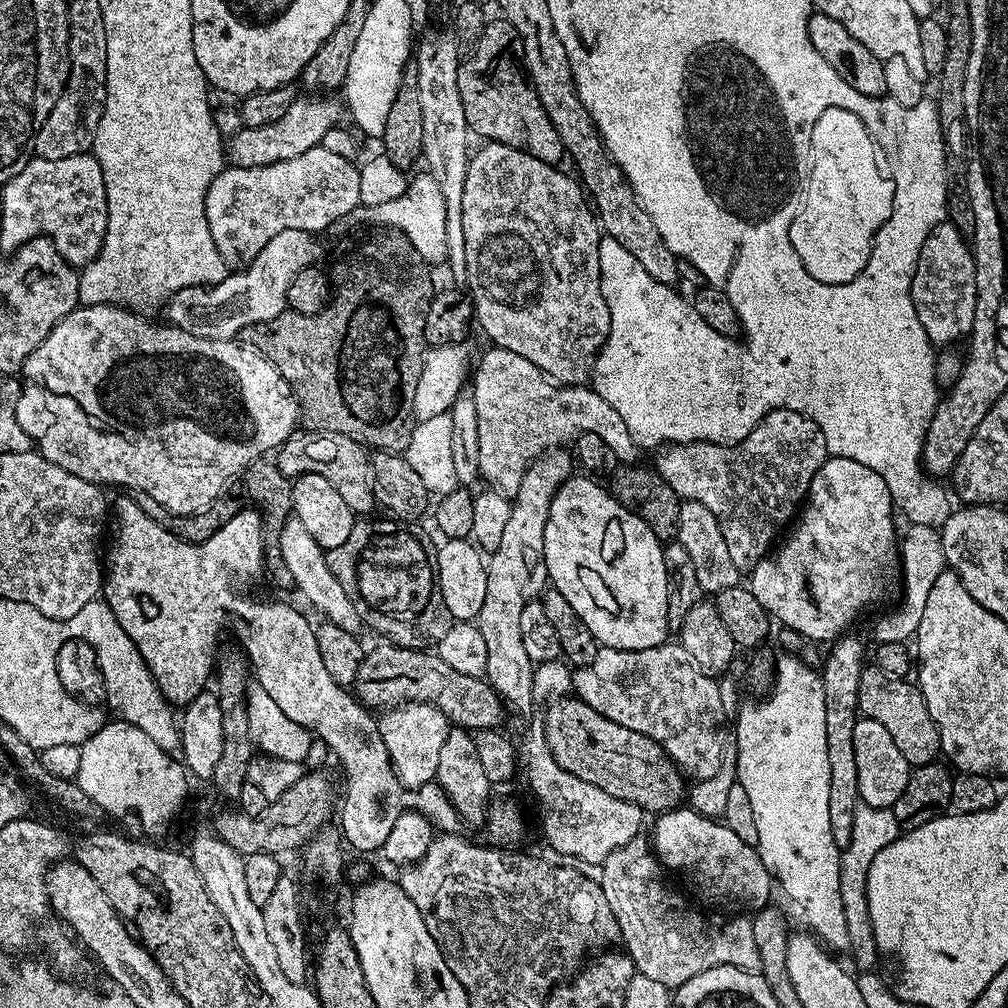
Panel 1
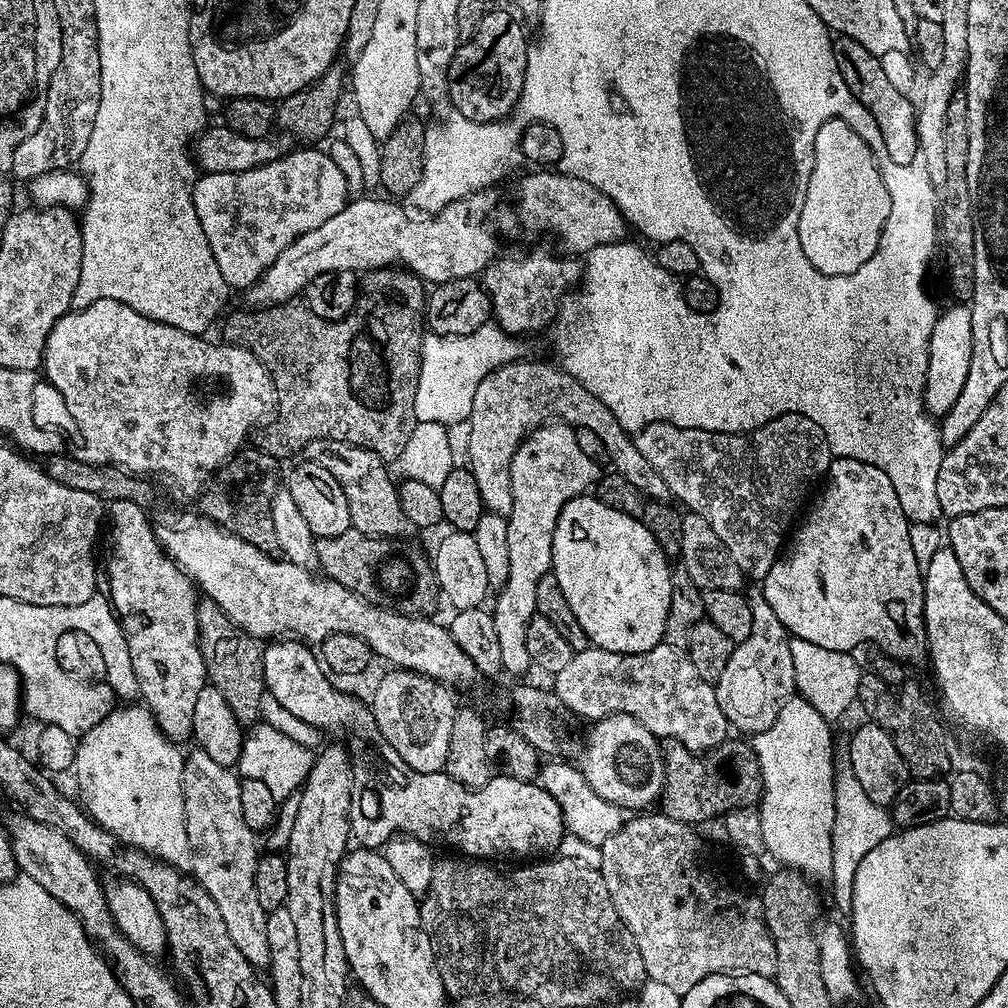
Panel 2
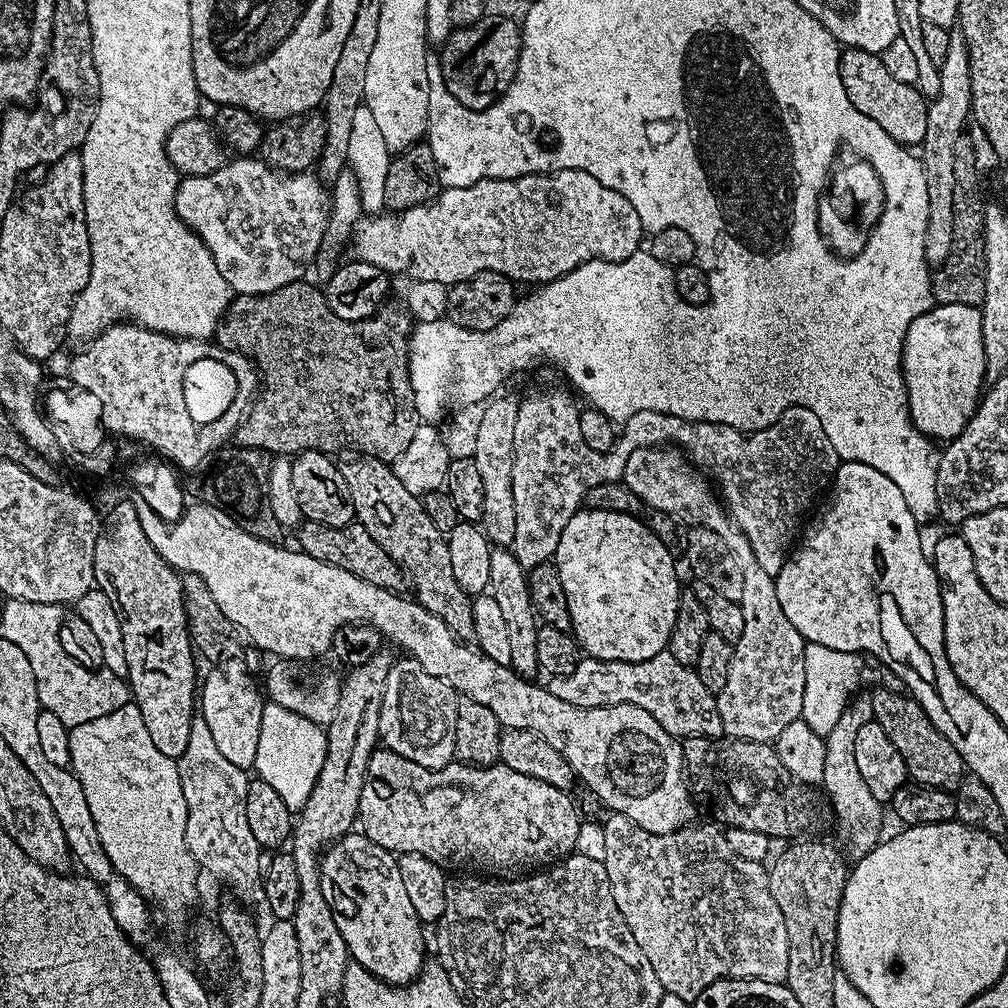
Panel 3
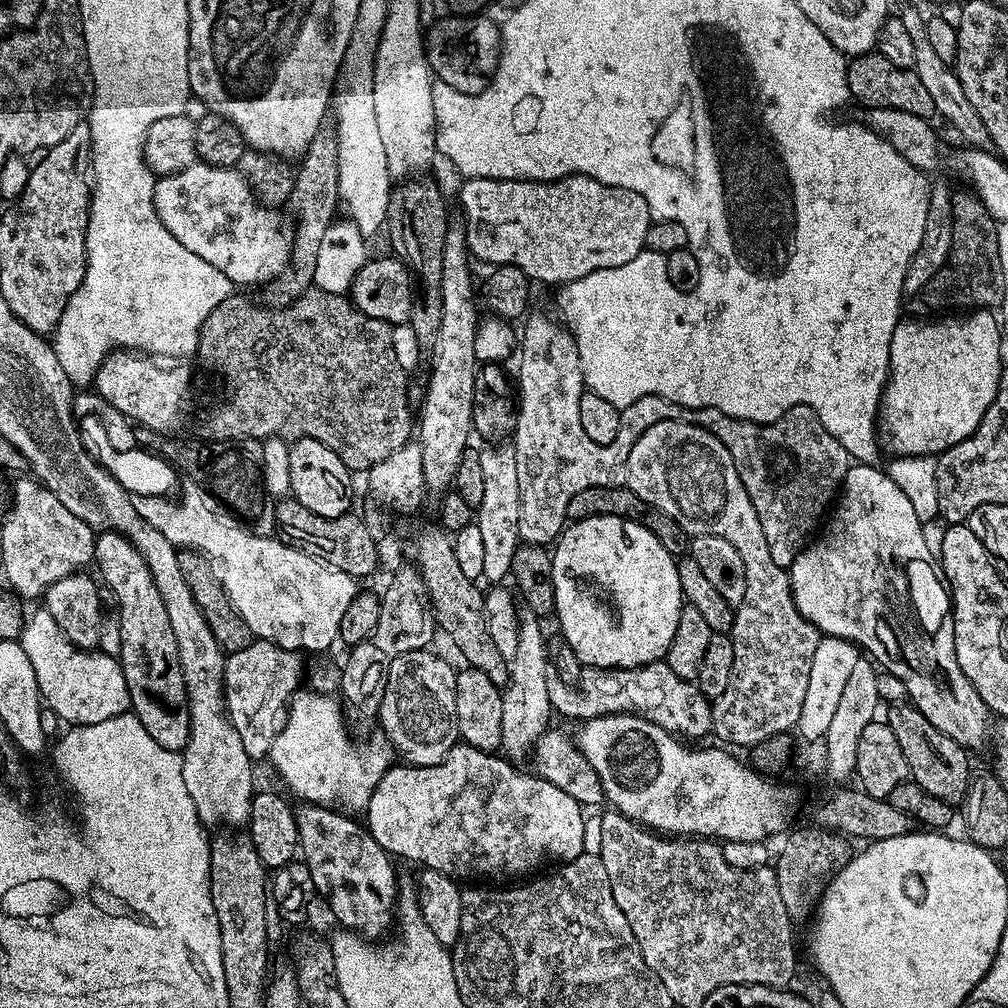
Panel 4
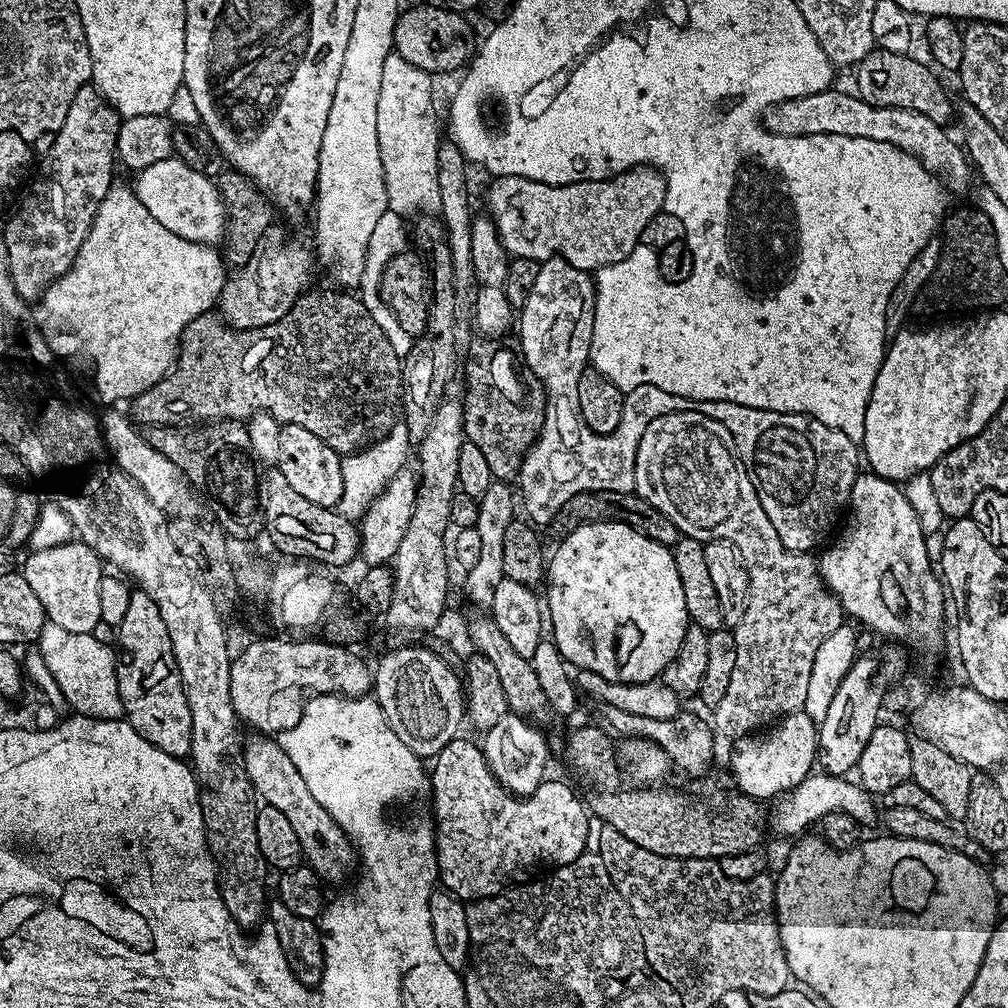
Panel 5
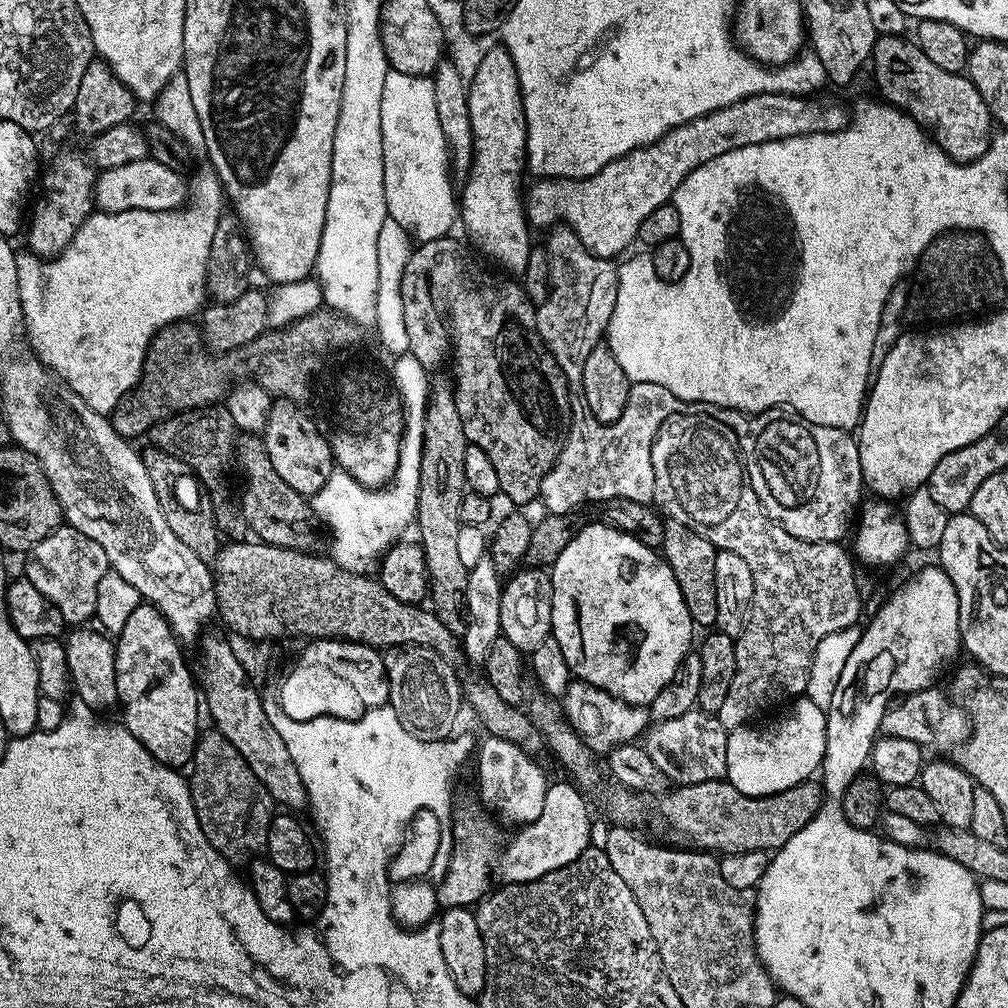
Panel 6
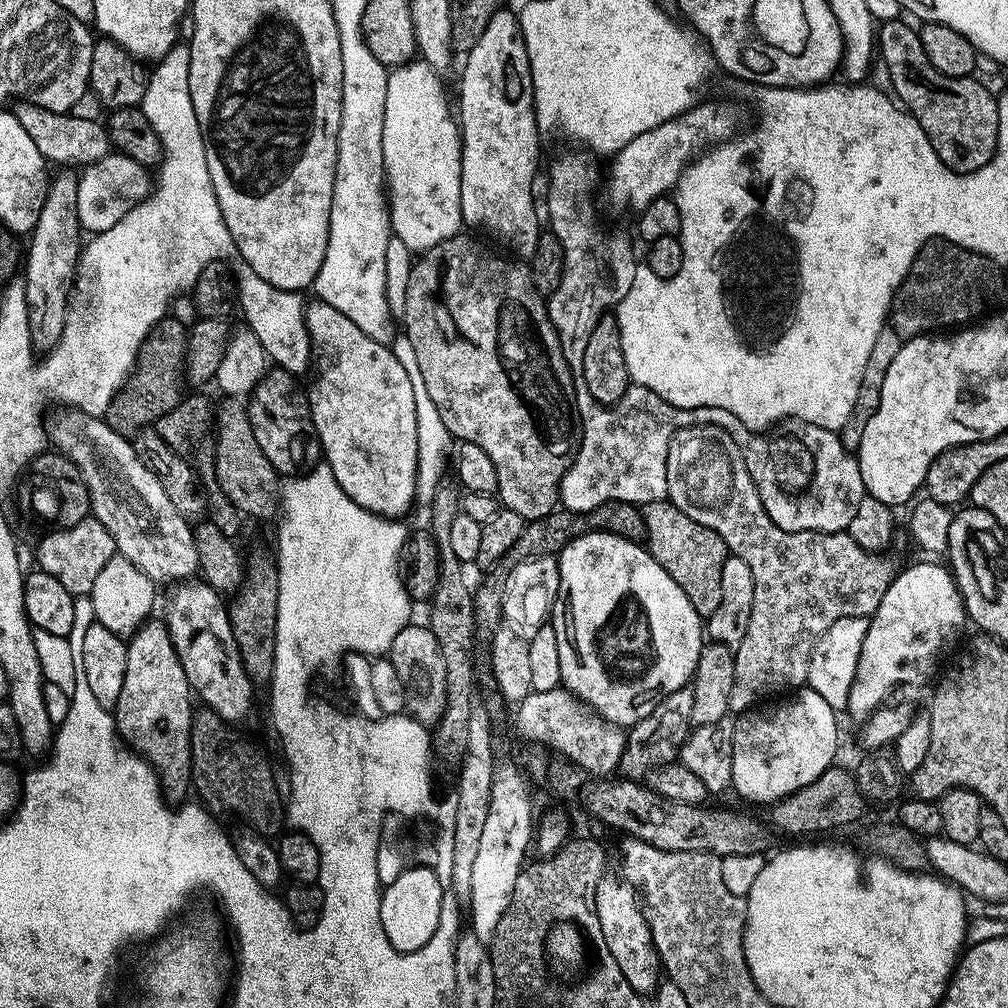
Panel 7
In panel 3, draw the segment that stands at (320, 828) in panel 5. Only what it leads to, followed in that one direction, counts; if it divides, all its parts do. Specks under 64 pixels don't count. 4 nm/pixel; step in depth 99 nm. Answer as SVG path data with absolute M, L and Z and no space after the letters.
M353 830L325 848L323 856L320 857L320 885L334 914L334 922L338 922L338 934L342 934L342 942L346 942L349 957L355 963L362 965L382 982L393 986L410 984L420 975L426 963L425 929L418 914L414 914L410 897L406 895L406 882L402 882L400 861L393 853L378 846L363 831Z

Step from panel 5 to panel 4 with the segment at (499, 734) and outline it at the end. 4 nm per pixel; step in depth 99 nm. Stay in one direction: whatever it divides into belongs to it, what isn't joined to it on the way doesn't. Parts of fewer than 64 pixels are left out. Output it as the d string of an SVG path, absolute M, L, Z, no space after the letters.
M527 610L520 612L520 625L518 626L518 650L508 665L508 682L503 689L502 702L502 742L500 748L509 761L521 762L529 759L532 746L538 742L542 733L549 731L548 719L554 716L550 694L546 694L546 670L549 668L546 635L540 629L541 617Z

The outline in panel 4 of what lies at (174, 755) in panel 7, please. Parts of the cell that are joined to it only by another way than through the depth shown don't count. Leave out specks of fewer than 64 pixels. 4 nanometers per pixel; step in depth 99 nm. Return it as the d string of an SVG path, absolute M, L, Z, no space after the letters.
M101 531L96 536L95 567L100 567L104 575L104 584L113 597L119 602L120 633L122 634L122 650L118 657L126 686L132 699L131 711L146 726L146 734L171 752L183 753L186 742L190 738L190 718L188 717L188 695L184 689L184 675L180 669L178 646L174 638L174 630L170 630L170 614L166 614L166 602L162 602L162 594L158 594L158 586L154 586L154 578L142 558L142 554L131 544L121 532Z

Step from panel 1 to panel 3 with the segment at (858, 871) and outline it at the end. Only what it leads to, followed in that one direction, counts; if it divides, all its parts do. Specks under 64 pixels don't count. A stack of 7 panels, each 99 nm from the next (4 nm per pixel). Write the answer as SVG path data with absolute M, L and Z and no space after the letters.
M857 695L847 710L838 718L834 730L824 737L826 746L826 766L822 766L822 778L824 783L822 791L828 795L832 803L832 812L836 815L836 832L840 835L842 843L848 847L847 855L852 858L859 858L875 848L882 839L880 827L884 824L884 812L882 802L870 794L866 781L858 770L858 762L854 758L854 742L858 738L858 730L866 726L866 722L872 719L872 697L871 695Z

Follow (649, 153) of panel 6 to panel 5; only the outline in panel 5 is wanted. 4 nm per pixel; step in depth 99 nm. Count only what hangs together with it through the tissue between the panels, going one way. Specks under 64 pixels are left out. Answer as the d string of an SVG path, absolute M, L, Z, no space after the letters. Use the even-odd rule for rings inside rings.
M833 86L822 90L818 94L806 94L802 98L787 100L777 104L766 116L766 127L773 136L817 136L818 134L838 134L846 138L870 138L874 142L886 142L896 145L906 154L913 156L917 162L931 172L949 193L960 192L968 183L974 180L974 168L970 163L963 147L956 144L944 133L945 129L938 122L926 118L926 114L918 114L909 108L895 108L894 106L874 106L866 102L859 94L851 91L839 92L839 87ZM647 166L631 168L619 176L602 181L574 182L570 185L548 185L530 178L498 176L488 188L488 208L492 221L500 235L500 241L509 257L517 260L543 262L552 256L560 256L577 268L589 274L614 262L622 262L640 244L640 235L646 222L661 212L666 198L664 173Z

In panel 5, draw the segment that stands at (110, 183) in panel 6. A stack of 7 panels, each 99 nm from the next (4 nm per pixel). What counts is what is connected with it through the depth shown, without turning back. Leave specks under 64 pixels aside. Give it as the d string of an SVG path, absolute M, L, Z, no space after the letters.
M171 156L144 167L135 175L134 191L146 210L153 214L156 221L161 222L166 230L178 234L198 244L219 245L225 239L225 228L228 225L228 211L224 206L223 198L217 188L217 181L213 177L205 176L199 169L182 162L179 157Z

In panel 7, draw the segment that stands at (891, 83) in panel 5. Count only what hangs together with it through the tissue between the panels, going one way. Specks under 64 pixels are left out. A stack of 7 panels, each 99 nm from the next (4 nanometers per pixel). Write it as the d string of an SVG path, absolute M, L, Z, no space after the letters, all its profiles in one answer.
M907 19L885 20L878 28L878 60L884 63L888 71L888 80L892 83L891 91L895 99L912 117L922 126L926 138L930 138L930 146L942 158L942 162L950 170L955 172L973 172L992 161L992 155L996 153L996 135L998 134L998 118L1000 108L996 105L996 96L984 84L979 84L972 76L947 76L930 63L926 58L926 50L922 50L920 33L915 27L911 28Z

